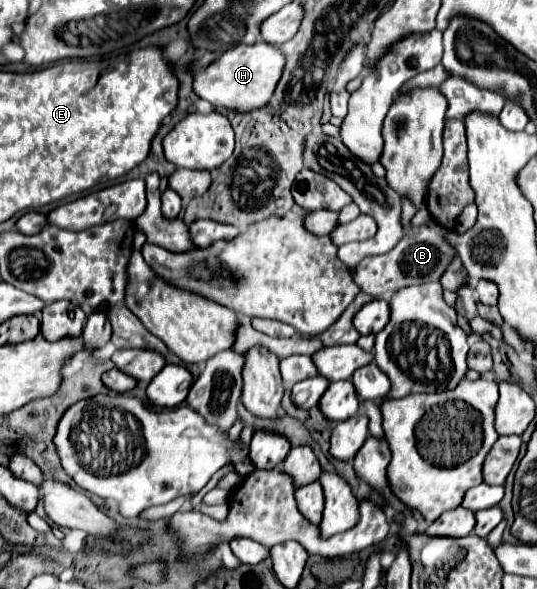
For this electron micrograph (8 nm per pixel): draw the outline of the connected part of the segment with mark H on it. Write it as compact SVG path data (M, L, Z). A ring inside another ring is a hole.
M268 43L240 45L224 51L208 67L200 69L194 75L192 89L200 99L206 99L214 107L226 107L236 113L248 113L268 103L282 75L282 67L284 67L284 55L276 47Z

